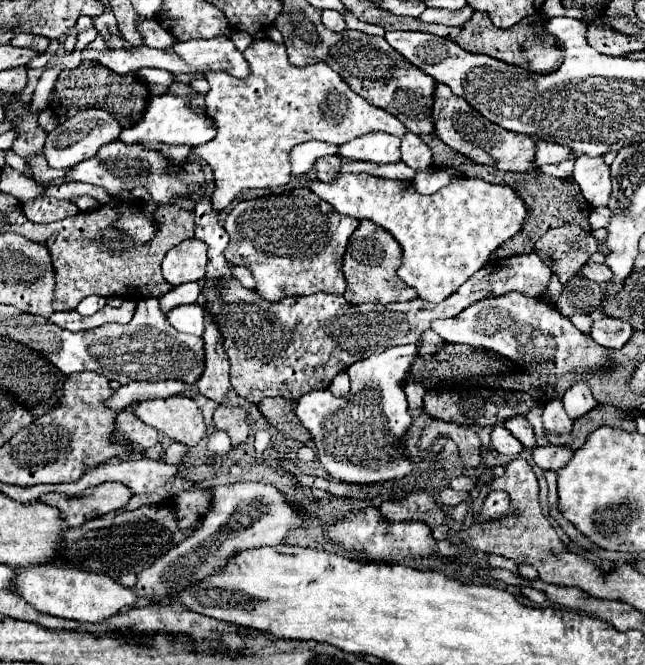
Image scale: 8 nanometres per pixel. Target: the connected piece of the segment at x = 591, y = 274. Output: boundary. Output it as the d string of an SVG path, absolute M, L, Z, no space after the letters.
M587 262L583 268L581 268L583 276L589 278L589 280L595 280L599 284L605 284L611 280L611 270L607 270L607 264L597 264L597 262Z

